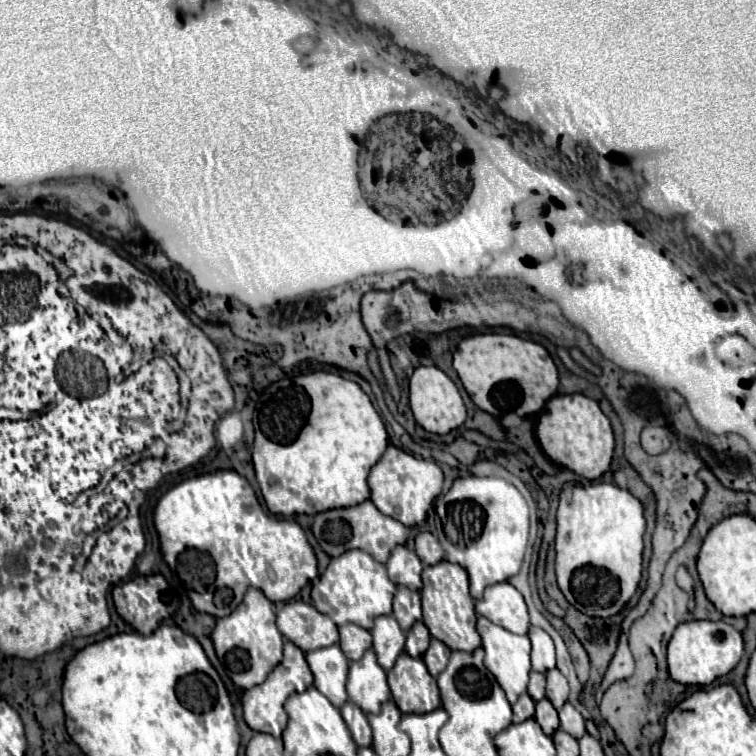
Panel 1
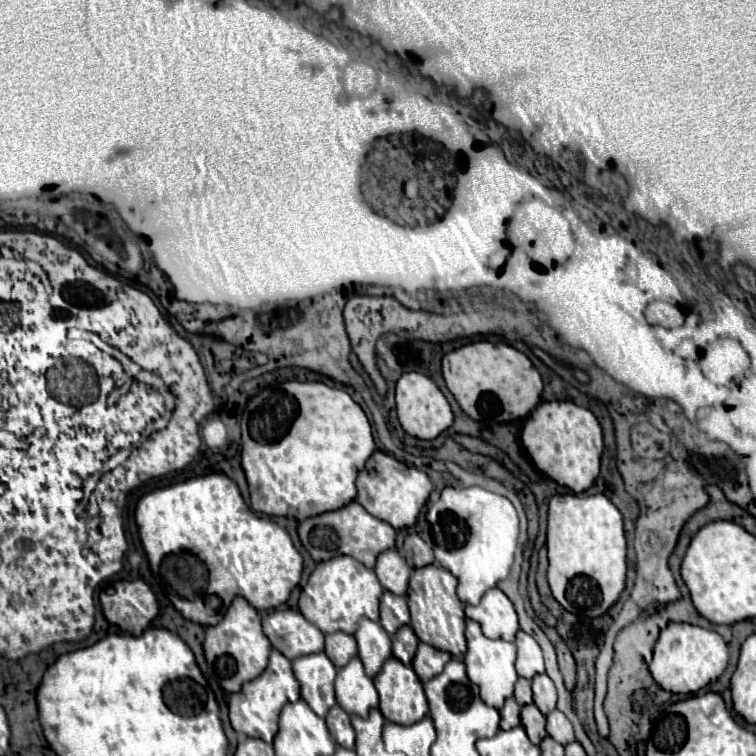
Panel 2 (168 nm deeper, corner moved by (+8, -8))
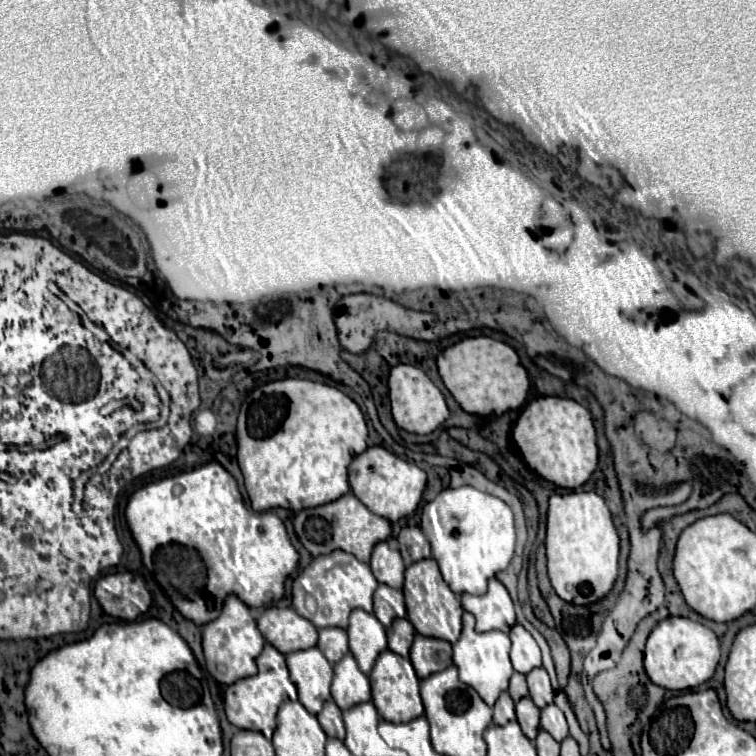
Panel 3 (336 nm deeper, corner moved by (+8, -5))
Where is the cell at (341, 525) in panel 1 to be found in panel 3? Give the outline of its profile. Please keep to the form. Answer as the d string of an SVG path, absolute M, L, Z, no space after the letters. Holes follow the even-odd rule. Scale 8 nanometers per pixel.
M347 493L341 499L331 501L327 505L299 511L293 519L293 525L295 525L295 533L297 533L299 541L313 557L343 549L343 551L355 555L359 561L369 563L373 547L391 537L391 523L385 517L371 513L353 493ZM327 525L331 529L331 539L327 539Z

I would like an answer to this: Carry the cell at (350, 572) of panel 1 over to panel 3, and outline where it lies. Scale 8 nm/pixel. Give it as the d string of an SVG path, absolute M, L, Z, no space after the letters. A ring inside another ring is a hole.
M333 551L329 555L319 555L295 581L293 585L303 585L305 593L313 597L315 611L309 609L309 613L301 613L307 617L317 629L321 627L349 627L349 615L353 609L363 609L367 613L373 613L373 593L377 589L377 581L371 573L371 567L351 553L345 551Z

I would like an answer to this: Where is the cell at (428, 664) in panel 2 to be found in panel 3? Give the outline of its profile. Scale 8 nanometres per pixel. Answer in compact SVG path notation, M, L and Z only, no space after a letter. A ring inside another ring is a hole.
M415 635L415 641L411 645L411 663L415 665L415 671L421 679L447 669L447 665L453 663L451 655L451 643L443 639Z

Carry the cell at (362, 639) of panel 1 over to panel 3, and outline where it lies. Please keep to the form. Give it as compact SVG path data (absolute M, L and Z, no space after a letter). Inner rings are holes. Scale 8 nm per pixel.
M339 627L321 629L319 631L319 643L317 643L317 647L323 651L323 655L327 657L327 661L331 661L331 665L339 663L349 653L347 631L339 629Z

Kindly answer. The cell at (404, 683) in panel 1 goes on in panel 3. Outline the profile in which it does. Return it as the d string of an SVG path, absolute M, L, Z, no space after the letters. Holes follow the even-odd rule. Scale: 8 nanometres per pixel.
M383 651L369 677L371 677L373 705L377 707L379 715L385 721L403 723L403 721L411 721L411 719L423 715L423 703L421 703L421 695L419 695L419 677L415 675L415 669L409 659L403 659L391 651Z

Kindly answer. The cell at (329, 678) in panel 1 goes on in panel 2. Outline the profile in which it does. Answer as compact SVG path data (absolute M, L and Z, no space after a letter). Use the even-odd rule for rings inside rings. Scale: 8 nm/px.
M317 652L311 656L299 656L291 660L295 678L301 684L301 698L311 706L317 716L325 716L331 706L335 706L335 666L325 656L325 652ZM305 686L305 694L303 694Z

